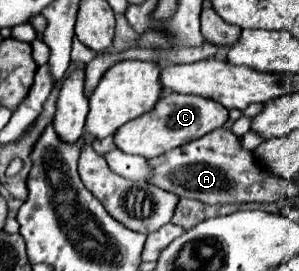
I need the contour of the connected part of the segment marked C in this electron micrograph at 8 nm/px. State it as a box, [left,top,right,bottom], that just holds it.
[115,94,229,158]

